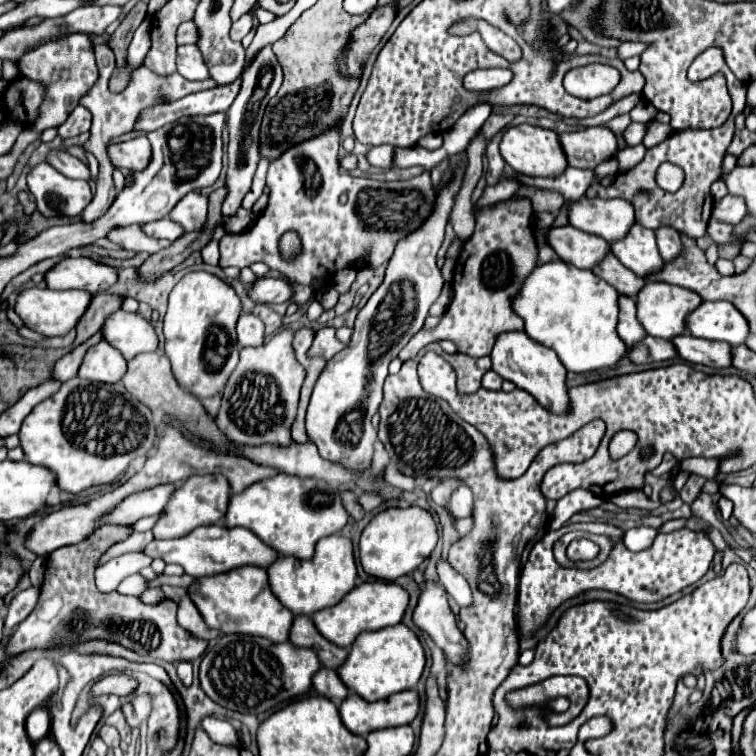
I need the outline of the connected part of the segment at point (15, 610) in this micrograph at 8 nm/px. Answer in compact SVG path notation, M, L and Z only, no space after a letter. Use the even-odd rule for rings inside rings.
M31 586L31 588L19 592L19 594L11 600L9 612L7 612L7 618L5 618L5 632L7 632L7 634L11 634L13 628L15 628L17 624L21 624L21 622L31 614L31 610L33 610L35 604L37 604L37 596L39 596L39 588Z

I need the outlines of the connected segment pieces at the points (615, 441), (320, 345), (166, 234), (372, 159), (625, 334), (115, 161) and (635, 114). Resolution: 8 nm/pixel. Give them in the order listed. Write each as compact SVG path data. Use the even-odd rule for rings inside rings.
M622 430L614 435L609 443L611 458L623 458L631 452L631 448L637 444L637 436L631 430Z
M325 326L325 328L317 330L315 340L313 340L311 348L309 348L309 356L321 356L321 358L329 360L329 358L333 358L337 352L341 352L347 344L343 344L343 342L335 336L335 332L337 332L337 330L331 328L331 326Z
M169 218L165 220L157 220L153 224L143 224L141 230L147 234L147 236L153 236L153 238L167 238L167 240L177 240L181 234L183 234L183 228L175 222L171 222Z
M373 146L367 152L367 162L377 168L391 168L391 156L393 156L393 146Z
M619 296L619 324L617 324L617 332L621 336L621 340L627 344L627 348L637 346L645 336L645 328L641 328L639 320L637 320L637 308L635 308L635 300L629 296Z
M141 134L133 140L127 140L127 142L109 144L107 154L109 154L109 160L115 168L127 168L127 170L137 172L149 164L151 148L149 148L147 136Z
M640 102L647 104L638 104L629 113L631 120L635 122L649 122L653 120L658 113L654 106L649 102Z

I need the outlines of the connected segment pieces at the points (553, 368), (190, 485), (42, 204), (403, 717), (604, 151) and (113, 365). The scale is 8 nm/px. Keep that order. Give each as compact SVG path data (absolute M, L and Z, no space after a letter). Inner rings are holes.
M505 332L497 338L491 352L493 370L505 380L511 380L517 388L527 390L535 400L555 414L569 414L569 390L567 390L567 368L559 356L543 344L531 340L525 332Z
M207 474L207 476L189 476L173 494L167 504L165 516L153 526L155 538L181 538L187 536L197 526L221 524L229 506L231 488L225 476L221 474Z
M47 162L31 168L27 184L35 196L37 210L45 216L77 216L91 202L89 182L67 178Z
M417 690L397 692L387 700L367 702L357 694L349 694L339 706L343 724L357 736L367 736L373 730L411 724L421 708Z
M607 126L565 132L559 138L573 168L595 170L595 166L613 158L619 150L617 136Z
M99 342L97 346L87 350L83 364L79 368L79 376L93 382L115 384L125 374L125 368L127 362L123 354L117 348L113 348L109 342Z

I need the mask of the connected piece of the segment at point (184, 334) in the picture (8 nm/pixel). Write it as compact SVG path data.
M189 272L185 274L177 286L169 294L169 310L165 314L165 354L171 360L173 376L179 382L183 390L197 398L211 398L215 394L221 394L231 372L235 370L239 362L239 346L237 346L237 334L235 324L241 314L241 302L235 294L235 290L219 280L213 274L207 272Z

